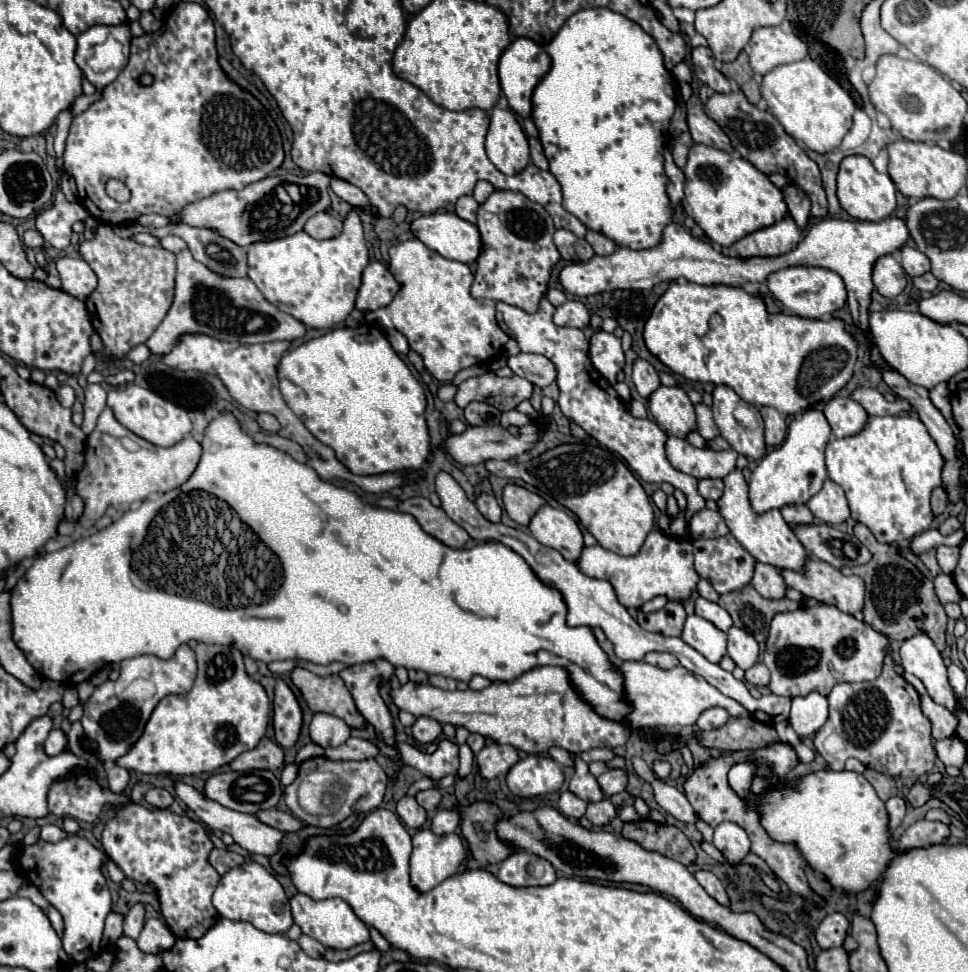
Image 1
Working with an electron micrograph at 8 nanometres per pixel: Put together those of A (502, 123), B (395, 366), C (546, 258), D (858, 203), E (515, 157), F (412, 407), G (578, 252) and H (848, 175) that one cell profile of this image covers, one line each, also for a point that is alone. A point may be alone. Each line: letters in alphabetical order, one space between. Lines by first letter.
A E
B F
C
D H
G

